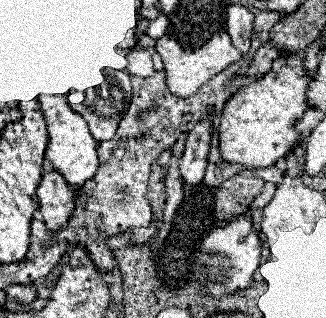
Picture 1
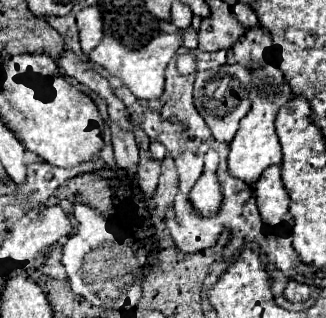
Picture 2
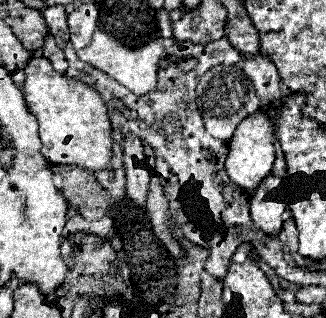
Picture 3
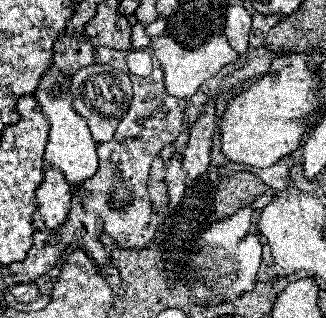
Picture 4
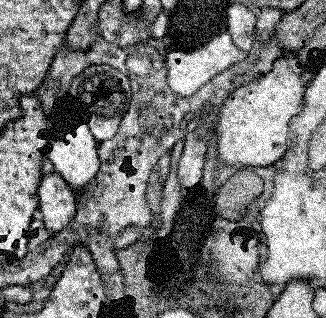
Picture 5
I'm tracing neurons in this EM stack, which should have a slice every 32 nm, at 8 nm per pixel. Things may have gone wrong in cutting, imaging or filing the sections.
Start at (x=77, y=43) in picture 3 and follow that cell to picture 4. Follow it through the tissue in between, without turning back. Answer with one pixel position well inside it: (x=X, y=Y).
(x=237, y=24)

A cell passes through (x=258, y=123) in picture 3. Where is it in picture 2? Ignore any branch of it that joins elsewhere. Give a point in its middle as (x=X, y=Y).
(x=255, y=147)

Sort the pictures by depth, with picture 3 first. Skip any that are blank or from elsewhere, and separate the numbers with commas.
3, 5, 1, 4, 2

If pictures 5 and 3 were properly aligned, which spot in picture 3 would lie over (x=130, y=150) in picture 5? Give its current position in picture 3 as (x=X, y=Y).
(x=195, y=150)

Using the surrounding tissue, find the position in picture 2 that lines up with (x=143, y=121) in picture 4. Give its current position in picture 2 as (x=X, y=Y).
(x=182, y=121)

